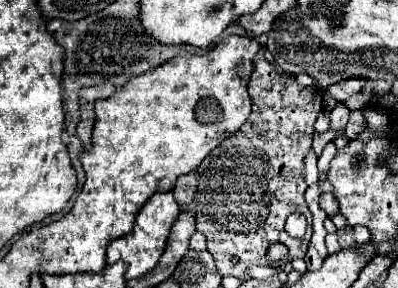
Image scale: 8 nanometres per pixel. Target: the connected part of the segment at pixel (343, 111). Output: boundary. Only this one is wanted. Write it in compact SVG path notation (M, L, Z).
M338 102L336 108L334 108L332 114L330 114L330 128L332 128L332 130L346 128L346 124L348 124L348 114L350 114L350 110L346 108L346 104Z

